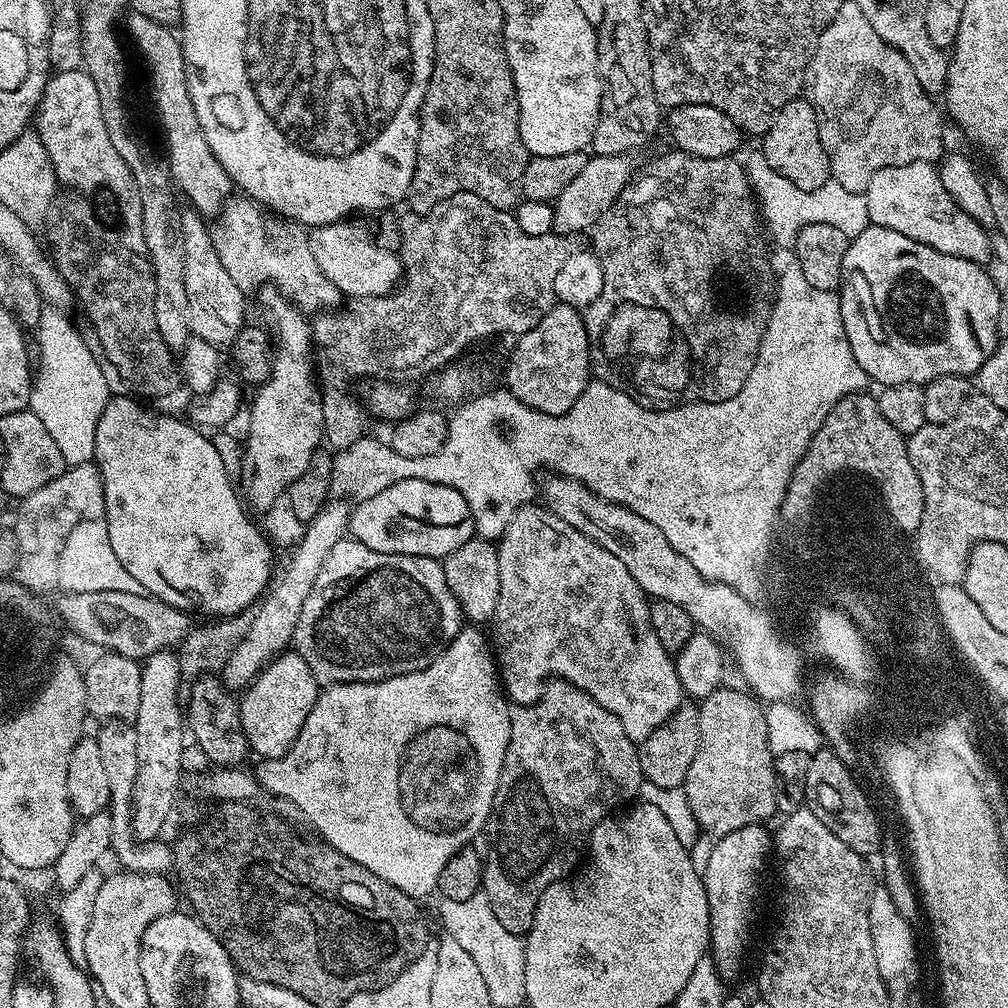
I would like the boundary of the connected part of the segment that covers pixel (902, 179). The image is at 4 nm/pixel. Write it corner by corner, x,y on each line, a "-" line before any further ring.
919,160
878,170
863,191
871,223
886,226
886,230
898,230
898,234
906,234
906,238
914,238
914,242
942,250
942,254
954,254
975,264
987,265
987,260
994,256
989,229
959,208
943,188
937,169
935,163

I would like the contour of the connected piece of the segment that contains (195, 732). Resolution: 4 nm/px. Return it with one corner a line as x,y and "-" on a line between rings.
212,674
197,676
191,684
192,693
188,696
188,704
186,700
186,728
191,739
198,746
202,746
209,765
222,768
243,765
244,759
250,756
250,749
246,734
242,730
237,697
230,694
229,689

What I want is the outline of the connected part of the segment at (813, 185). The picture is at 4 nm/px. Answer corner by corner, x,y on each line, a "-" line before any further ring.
797,98
780,108
772,117
772,125
762,137
762,147
770,166
783,178
788,178
790,182
806,191
818,189
832,174
828,155
820,141
820,122
812,101

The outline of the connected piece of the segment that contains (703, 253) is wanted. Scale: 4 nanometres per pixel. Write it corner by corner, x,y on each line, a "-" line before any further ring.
679,150
671,151
665,156
658,157
656,165
645,176
637,175
624,187
624,192
617,198
616,203
600,215
598,222
590,232
590,237
592,236
590,250
600,259
604,280
612,280
612,284
616,284
616,288
620,288
620,292
624,292
624,296
632,296
632,300
640,300
640,303
653,304
658,310
666,310
672,312
672,316
676,316
676,324
680,324
680,328
684,328
684,332
688,332
688,340
692,340
692,348
696,348
696,354
700,357
698,380
696,384
692,384
692,392
688,392
688,396
694,397
697,402
713,404
719,400
726,400
738,390
742,390
746,378
750,376
750,370
754,370
752,356
756,356
756,340
760,340
759,334
756,333
756,324
752,324
752,320
744,320
744,316
728,316
728,312
719,312
710,294
712,293
712,275
716,272
716,268
720,268
723,260
732,260
740,252
744,252
744,248
748,248
748,243
752,241
752,231
754,230
752,212
758,207
758,201
744,170
744,165
739,159
727,156
698,158

